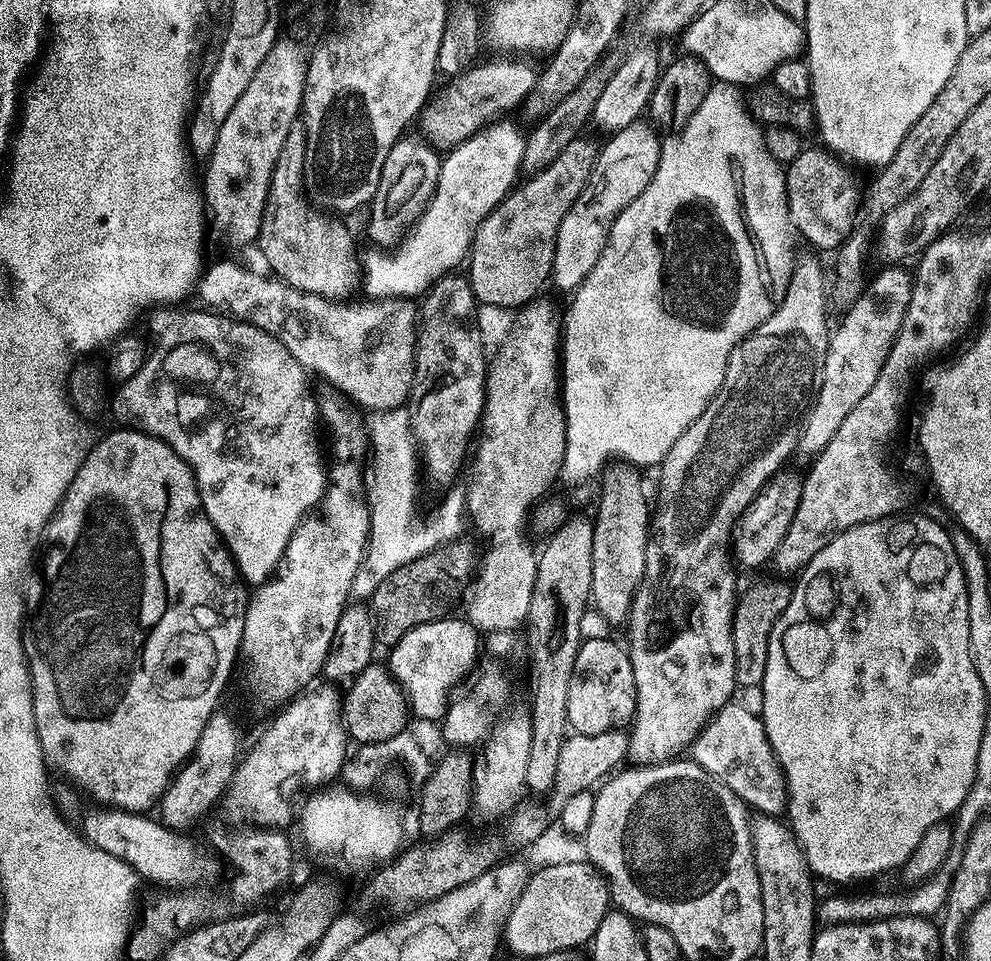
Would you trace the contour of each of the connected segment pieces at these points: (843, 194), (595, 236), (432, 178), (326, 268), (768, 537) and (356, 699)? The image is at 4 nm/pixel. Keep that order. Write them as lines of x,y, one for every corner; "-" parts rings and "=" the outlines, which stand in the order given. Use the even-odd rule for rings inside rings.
823,146
805,147
798,154
798,158
794,158
794,162
786,166
784,181
788,191
788,209
792,224
796,227
797,233
803,239
805,236
816,248
839,249
856,224
856,214
860,211
862,201
862,188
856,185
856,176
847,166
849,167
840,156
=
643,119
635,120
630,126
611,133
608,141
600,144
594,170
590,170
590,178
586,178
582,194
578,194
574,206
570,206
566,218
562,218
562,226
558,226
550,280
564,292
571,293
579,288
590,270
594,270
608,245
608,232
616,216
626,210
626,206
630,206
630,202
634,202
646,186
650,186
654,170
658,170
662,136
651,123
644,123
=
402,138
386,154
378,190
367,209
368,236
384,248
400,244
436,193
441,157
427,143
419,143
411,144
408,138
=
280,170
280,186
276,186
276,200
266,198
261,218
261,226
256,239
268,269
277,279
281,279
294,289
333,302
349,301
363,285
363,265
358,258
356,244
349,228
339,217
320,209
311,202
304,187
304,178
298,178
298,170
-
308,254
310,264
296,264
296,257
304,258
=
773,478
750,502
750,506
740,516
736,525
732,549
734,560
741,569
760,568
766,560
771,561
776,555
778,546
782,546
782,538
786,538
786,530
790,530
790,522
794,522
794,514
798,511
798,502
802,502
803,479
780,480
=
371,662
351,681
352,689
342,696
344,729
357,745
386,743
410,723
408,698
400,683
383,663

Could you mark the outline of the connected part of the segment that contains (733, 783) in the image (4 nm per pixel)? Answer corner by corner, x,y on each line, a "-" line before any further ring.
729,702
708,721
690,745
691,759
722,781
749,809
777,818
789,807
788,784
768,741
764,721
737,702

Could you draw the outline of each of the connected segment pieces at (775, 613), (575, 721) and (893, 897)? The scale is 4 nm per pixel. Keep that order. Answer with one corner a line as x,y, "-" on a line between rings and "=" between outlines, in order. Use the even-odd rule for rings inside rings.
760,580
739,593
736,612
732,615
732,641
734,642
734,674
741,689
759,689
766,674
766,658
774,622
786,610
792,597
793,585
784,580
=
585,639
574,660
566,691
567,727
573,733
598,735
631,725
636,714
636,683
627,651
612,640
=
953,825
950,853
942,866
928,879
921,881
916,887
902,894
898,892
876,892
860,896
830,896
817,905
817,917
825,924
860,924
866,921
889,920
900,916
927,916
935,917
947,905
948,892
951,888
951,877
960,868
962,858
965,856
965,842
967,837
963,829
-
917,888
917,889
914,889

